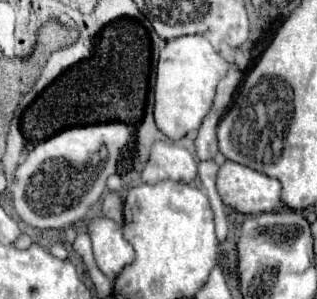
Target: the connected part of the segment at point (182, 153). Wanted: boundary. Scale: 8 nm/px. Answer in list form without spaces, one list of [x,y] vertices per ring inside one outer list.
[[[157,141],[141,173],[141,181],[149,185],[155,185],[165,179],[193,183],[195,175],[197,175],[197,159],[185,147],[175,145],[173,141]]]

